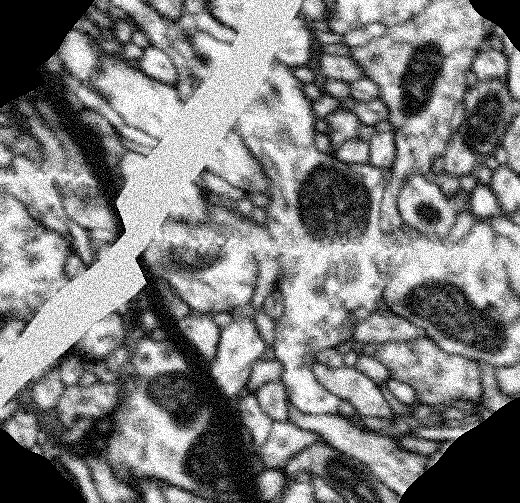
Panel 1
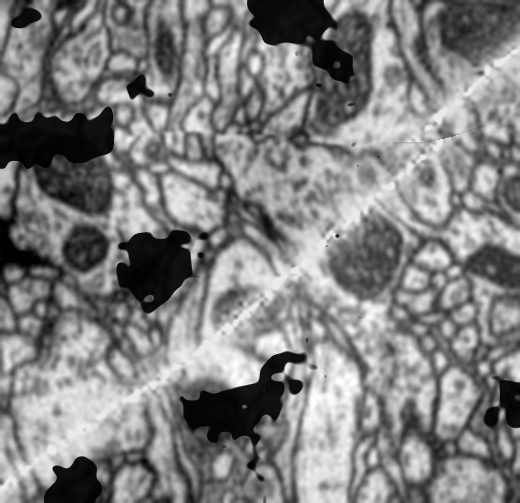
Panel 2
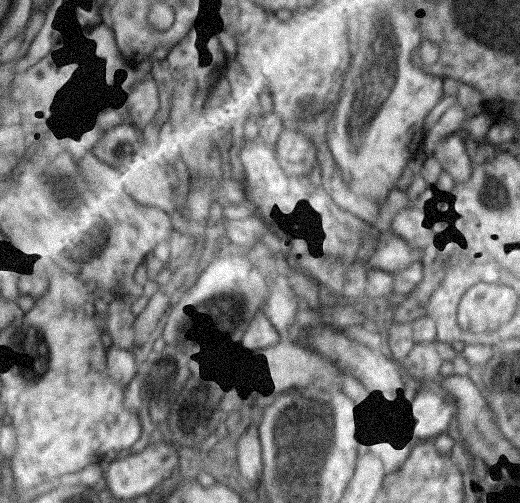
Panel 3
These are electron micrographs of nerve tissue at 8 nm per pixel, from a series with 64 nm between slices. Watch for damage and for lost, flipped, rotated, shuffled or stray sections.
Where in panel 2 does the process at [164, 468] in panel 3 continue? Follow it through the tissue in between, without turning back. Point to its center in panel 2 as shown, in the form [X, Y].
[131, 483]

